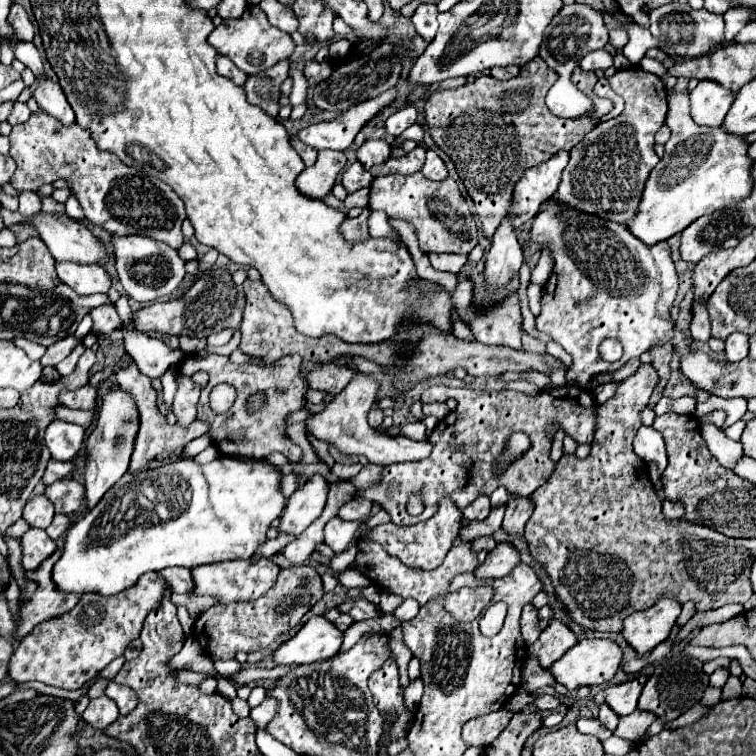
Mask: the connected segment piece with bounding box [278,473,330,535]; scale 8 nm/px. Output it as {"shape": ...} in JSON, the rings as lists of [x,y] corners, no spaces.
{"shape":[[[320,473],[306,479],[306,483],[298,487],[294,495],[288,499],[288,505],[282,513],[282,523],[278,529],[284,533],[300,535],[310,523],[314,523],[322,515],[328,499],[328,489],[330,485],[326,477]]]}

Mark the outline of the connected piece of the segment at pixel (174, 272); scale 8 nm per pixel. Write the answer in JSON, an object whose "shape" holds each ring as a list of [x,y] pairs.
{"shape":[[[130,235],[130,237],[114,237],[112,241],[114,253],[118,255],[118,277],[124,285],[124,291],[128,297],[132,297],[138,303],[158,301],[160,297],[172,295],[182,279],[186,277],[186,261],[178,255],[176,249],[168,247],[166,243],[154,241],[150,237]]]}

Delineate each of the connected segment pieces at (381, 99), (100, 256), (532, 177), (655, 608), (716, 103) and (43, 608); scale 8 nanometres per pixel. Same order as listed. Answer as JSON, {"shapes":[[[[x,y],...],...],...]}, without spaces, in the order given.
{"shapes":[[[[388,89],[388,93],[382,93],[376,99],[364,101],[356,107],[350,107],[338,119],[300,129],[294,137],[314,149],[344,151],[354,141],[354,137],[362,129],[362,125],[368,123],[378,111],[382,111],[392,99],[396,99],[396,91]]],[[[2,207],[2,219],[4,219],[4,225],[10,227],[12,223],[24,223],[24,221],[32,221],[38,229],[38,235],[40,239],[46,243],[46,247],[50,249],[52,257],[56,261],[72,261],[72,263],[80,263],[80,265],[92,265],[92,263],[98,263],[98,265],[106,265],[106,263],[114,263],[116,257],[114,253],[108,253],[106,251],[106,245],[80,221],[72,221],[70,217],[54,217],[54,215],[38,215],[38,217],[22,217],[18,211],[12,213],[8,209]]],[[[560,151],[548,161],[524,171],[524,175],[514,187],[516,227],[530,221],[538,213],[540,205],[556,193],[566,163],[568,163],[568,151]]],[[[660,599],[650,609],[636,611],[626,617],[622,633],[638,653],[648,653],[670,635],[680,611],[682,605],[678,601]]],[[[700,81],[690,91],[690,115],[698,125],[716,127],[724,123],[724,117],[734,101],[734,93],[724,89],[716,81]]],[[[56,549],[46,561],[40,563],[38,569],[26,571],[28,579],[38,581],[38,591],[28,599],[28,603],[20,605],[22,615],[16,625],[18,639],[26,637],[38,623],[70,611],[82,597],[80,593],[64,593],[56,587],[56,583],[52,579],[52,567],[58,561],[60,553],[62,553],[62,549]]]]}

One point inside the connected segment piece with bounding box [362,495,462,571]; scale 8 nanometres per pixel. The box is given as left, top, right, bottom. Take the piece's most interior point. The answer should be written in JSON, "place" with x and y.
{"place":[425,545]}

